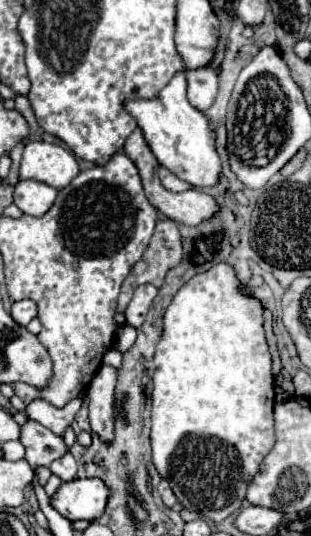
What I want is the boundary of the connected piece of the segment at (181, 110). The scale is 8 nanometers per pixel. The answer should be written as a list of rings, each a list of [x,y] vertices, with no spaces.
[[[182,71],[172,77],[172,81],[160,91],[156,99],[124,101],[124,109],[136,119],[148,147],[162,167],[170,169],[178,179],[188,181],[190,185],[212,187],[218,183],[222,165],[214,149],[214,135],[210,131],[208,119],[188,103],[186,75]]]

